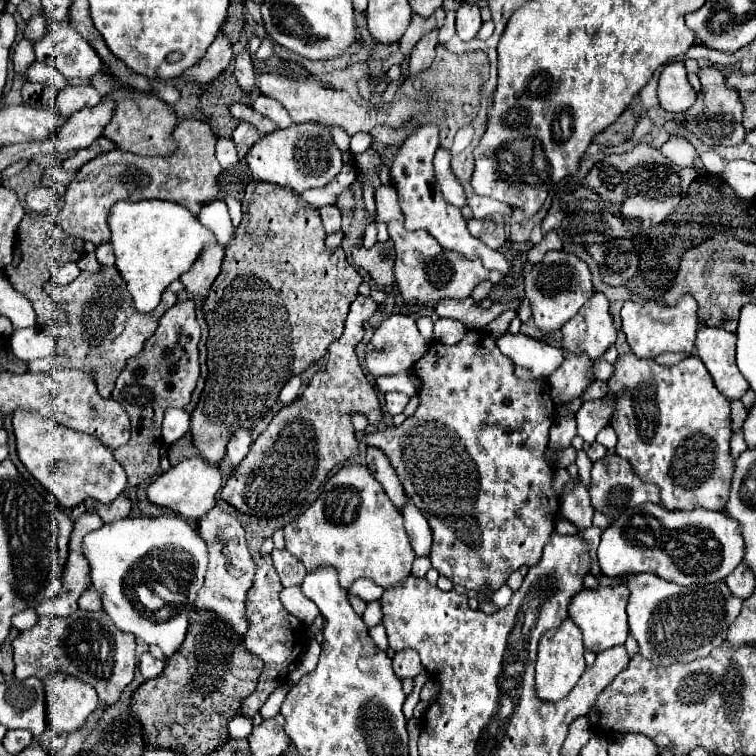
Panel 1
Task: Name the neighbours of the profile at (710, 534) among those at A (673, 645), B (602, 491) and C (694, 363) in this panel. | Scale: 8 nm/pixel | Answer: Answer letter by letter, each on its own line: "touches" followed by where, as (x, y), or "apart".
A: touches (673, 582)
B: touches (636, 506)
C: touches (692, 509)

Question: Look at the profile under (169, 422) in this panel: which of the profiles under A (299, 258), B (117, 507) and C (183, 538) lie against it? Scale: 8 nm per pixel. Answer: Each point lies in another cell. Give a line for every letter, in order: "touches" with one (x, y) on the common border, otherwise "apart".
A: touches (190, 423)
B: apart
C: apart

